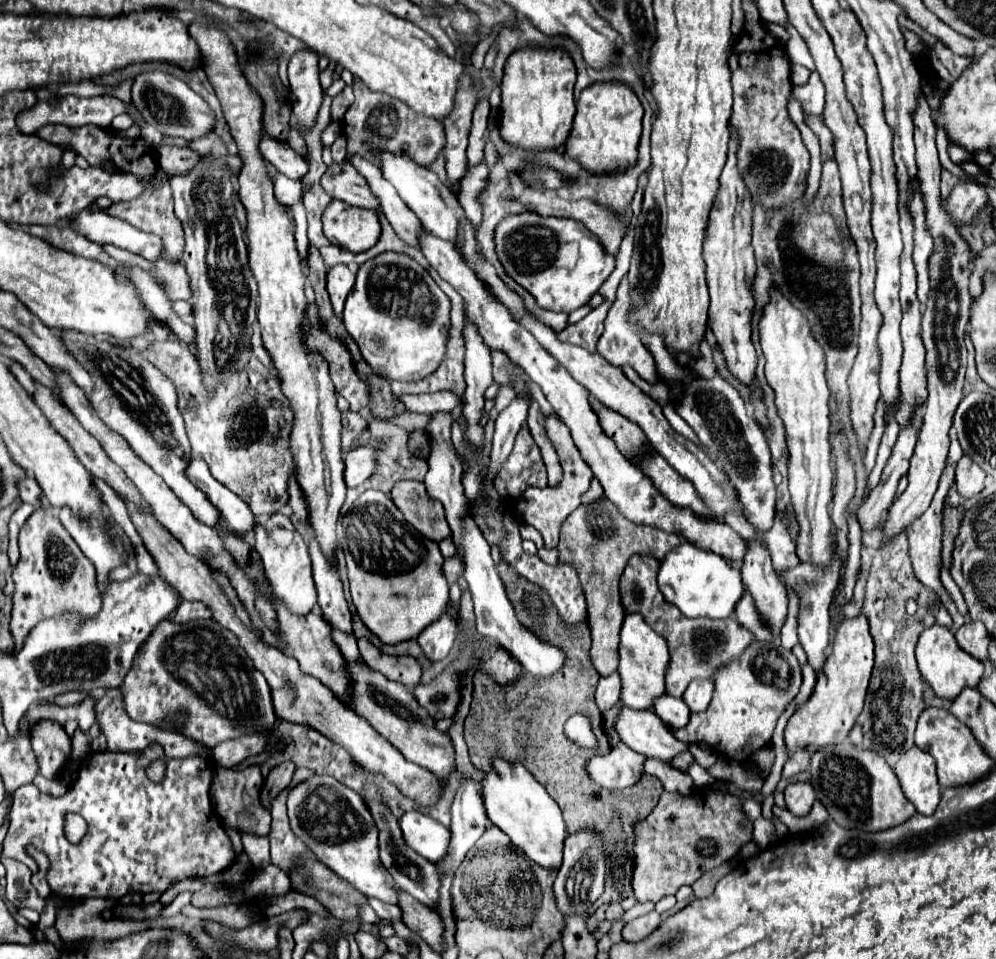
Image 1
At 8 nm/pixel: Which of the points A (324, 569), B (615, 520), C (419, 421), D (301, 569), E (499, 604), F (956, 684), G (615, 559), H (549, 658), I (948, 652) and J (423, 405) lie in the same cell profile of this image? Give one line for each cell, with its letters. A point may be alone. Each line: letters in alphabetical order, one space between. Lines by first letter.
A
B G
C
D
E H
F I
J

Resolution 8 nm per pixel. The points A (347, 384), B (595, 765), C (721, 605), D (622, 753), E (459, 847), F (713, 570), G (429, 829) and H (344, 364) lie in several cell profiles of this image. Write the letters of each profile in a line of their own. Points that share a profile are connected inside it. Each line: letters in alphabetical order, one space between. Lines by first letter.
A H
B D
C F
E
G

